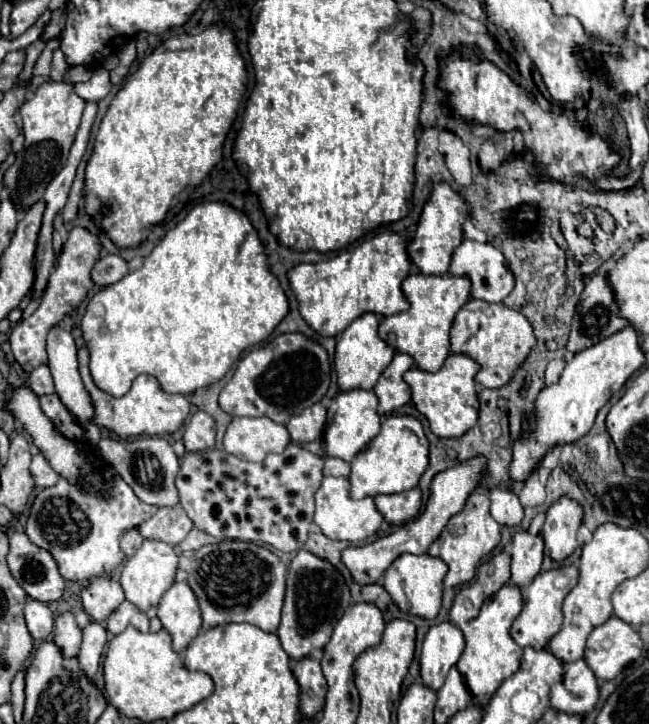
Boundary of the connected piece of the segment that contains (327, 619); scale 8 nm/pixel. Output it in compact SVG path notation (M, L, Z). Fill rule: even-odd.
M301 549L287 571L287 593L281 625L277 631L281 647L285 649L289 659L297 661L311 655L313 649L323 649L331 639L337 619L341 619L341 615L349 607L349 599L349 587L345 585L341 573L329 561Z

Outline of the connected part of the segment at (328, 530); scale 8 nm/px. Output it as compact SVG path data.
M323 477L319 491L315 493L315 525L321 529L321 533L329 539L341 539L349 543L359 543L363 539L369 539L377 533L379 525L383 523L381 513L375 509L375 503L371 497L365 497L361 501L349 499L349 481L345 477Z

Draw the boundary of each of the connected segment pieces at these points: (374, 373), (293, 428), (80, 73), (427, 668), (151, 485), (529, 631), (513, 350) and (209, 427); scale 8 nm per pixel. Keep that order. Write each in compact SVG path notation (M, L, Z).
M365 313L359 319L355 319L339 337L337 337L337 347L335 347L335 373L337 373L337 385L341 391L351 391L351 389L373 389L379 375L383 369L391 363L395 349L391 349L385 341L379 339L377 335L379 327L379 317L373 313Z
M315 403L313 407L307 407L303 413L291 417L291 421L287 423L291 441L299 445L319 439L325 429L325 419L327 419L327 409L321 403Z
M77 65L77 67L69 67L69 71L67 71L67 77L69 77L73 83L81 83L81 81L89 81L89 77L91 77L91 71L89 71L87 67L81 67L81 65Z
M443 621L433 625L423 641L421 681L437 691L443 685L449 669L459 661L463 647L463 631L455 623Z
M139 437L129 441L101 439L99 449L107 465L111 465L117 475L135 491L135 495L155 507L173 507L179 503L179 491L175 487L175 475L179 471L179 459L173 447L163 437Z
M567 565L561 569L551 569L539 573L529 587L525 587L525 605L521 615L515 619L511 627L511 637L521 645L521 647L545 647L547 641L561 629L563 625L563 599L575 587L579 581L579 567Z
M469 299L455 315L449 333L449 343L451 353L467 355L475 363L479 363L479 373L475 375L475 381L479 385L487 389L497 389L507 385L519 365L527 359L531 347L535 345L535 335L531 323L519 311L509 309L503 303L485 303L479 299Z
M197 411L183 433L183 443L187 451L211 449L215 445L215 421L205 411Z

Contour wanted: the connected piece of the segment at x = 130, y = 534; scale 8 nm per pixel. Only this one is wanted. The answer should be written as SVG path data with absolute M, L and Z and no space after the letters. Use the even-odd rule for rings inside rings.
M131 529L121 539L121 551L125 553L125 557L131 557L141 547L141 543L143 543L143 539L141 539L141 535L137 535L137 529Z

